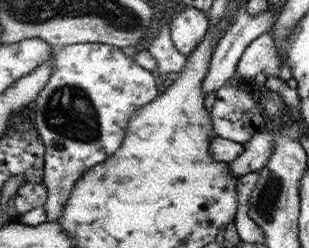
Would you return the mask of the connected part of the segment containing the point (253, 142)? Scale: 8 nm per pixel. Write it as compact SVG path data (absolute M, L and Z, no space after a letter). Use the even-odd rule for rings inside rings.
M266 130L255 133L251 140L244 143L245 151L227 163L227 170L231 176L240 177L249 172L254 172L269 159L273 151L273 134Z

